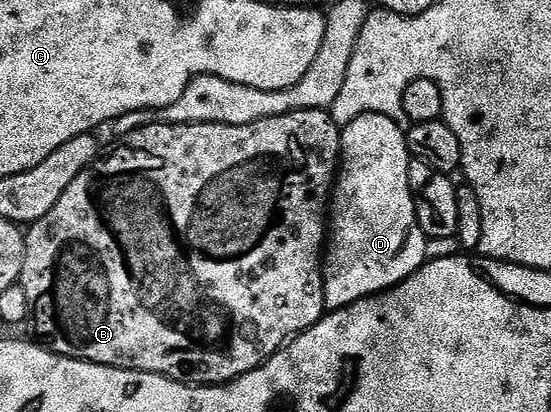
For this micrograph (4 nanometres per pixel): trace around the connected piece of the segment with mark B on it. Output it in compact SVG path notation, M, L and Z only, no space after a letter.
M329 110L324 111L293 111L287 115L277 115L261 119L248 125L220 125L219 123L153 123L147 127L138 127L132 133L121 136L110 151L94 160L68 185L64 197L56 201L56 205L44 218L29 224L25 232L26 252L24 253L24 269L20 280L24 293L28 293L30 314L37 342L41 346L63 355L69 359L82 359L86 363L99 363L105 367L119 367L125 371L143 371L153 375L163 375L166 379L174 379L177 383L191 385L221 385L239 379L244 373L256 369L261 363L266 363L278 351L282 350L295 335L302 334L309 327L314 327L327 314L324 301L324 281L322 280L322 265L324 262L324 244L328 239L328 204L332 199L332 188L336 182L340 166L340 152L342 150L342 136L339 127L330 117Z

